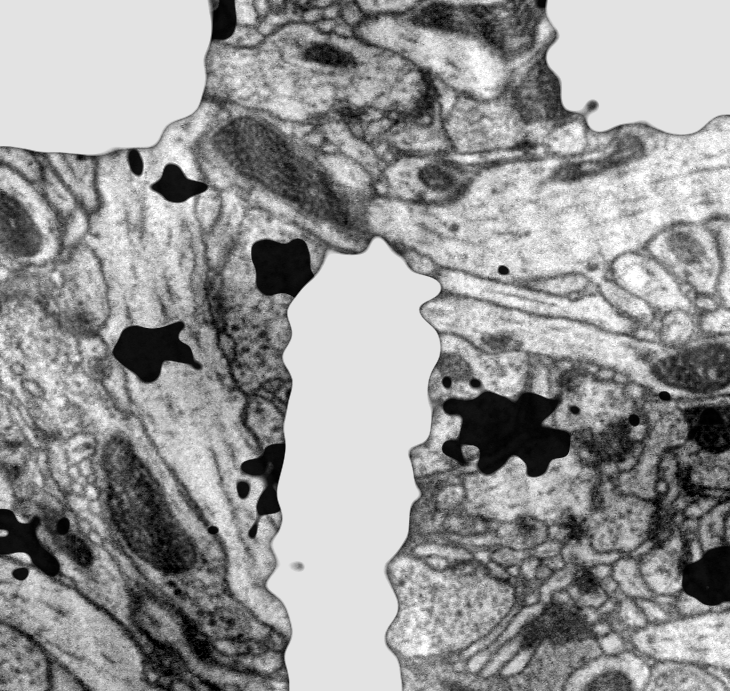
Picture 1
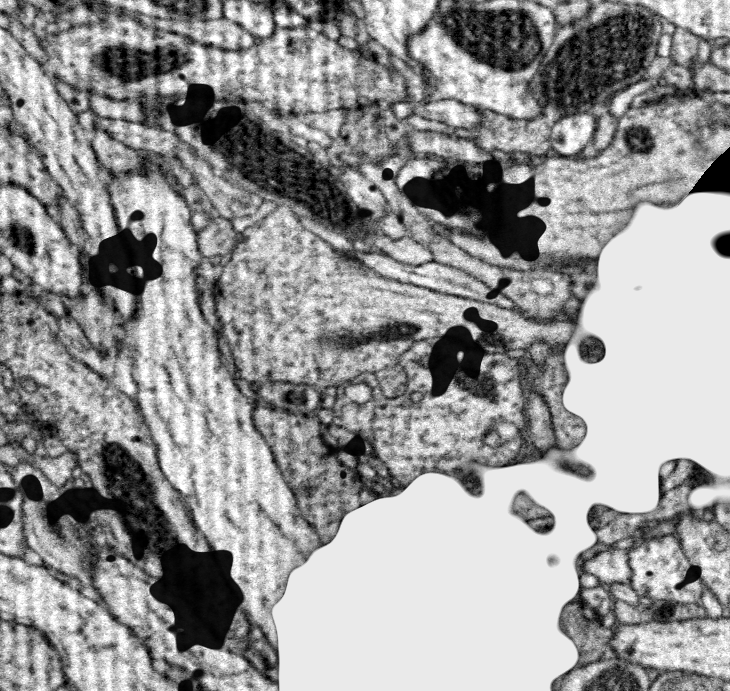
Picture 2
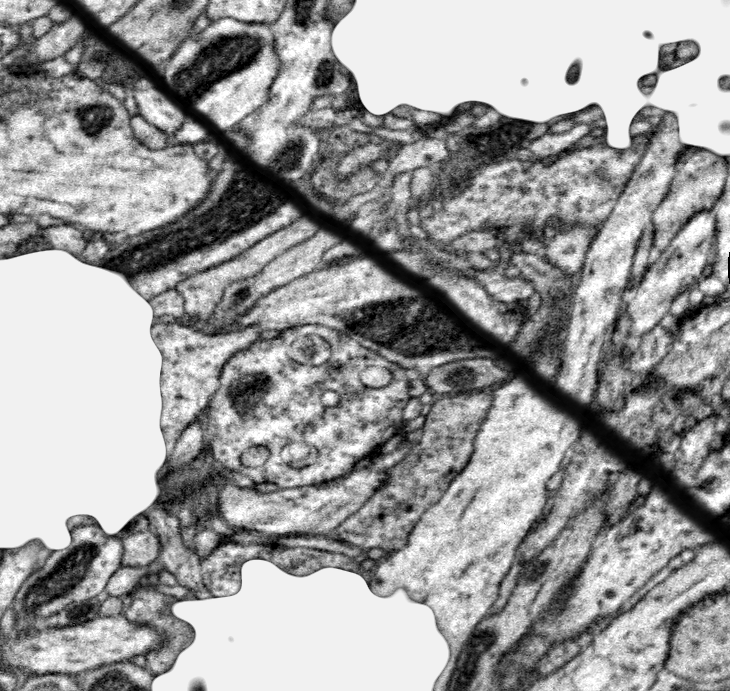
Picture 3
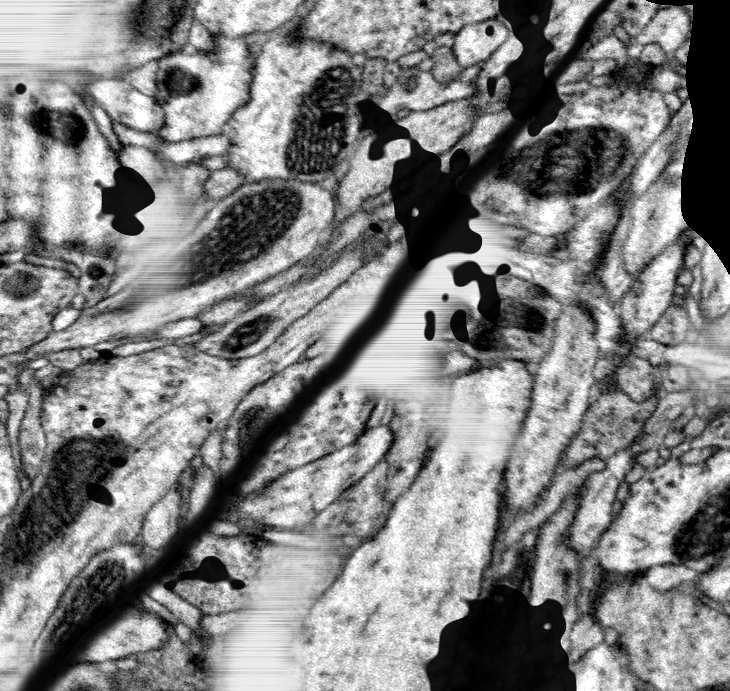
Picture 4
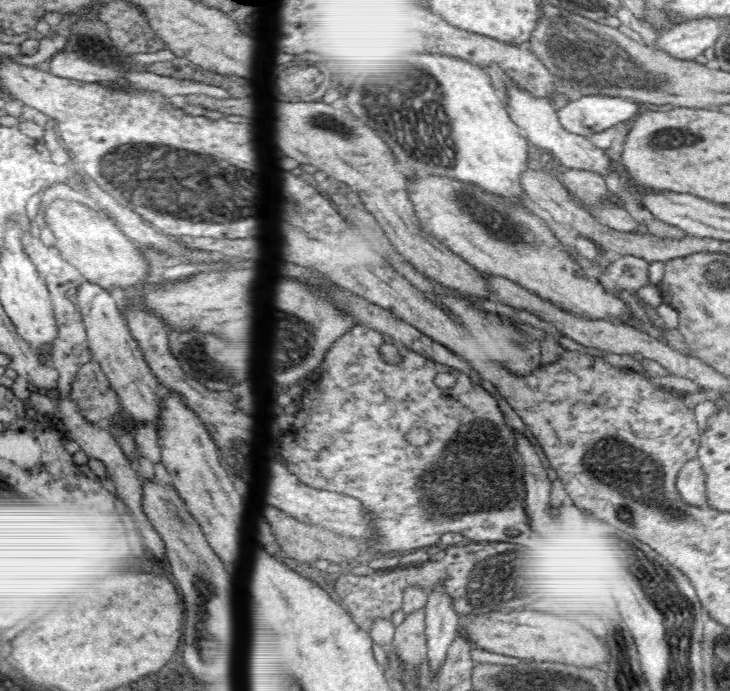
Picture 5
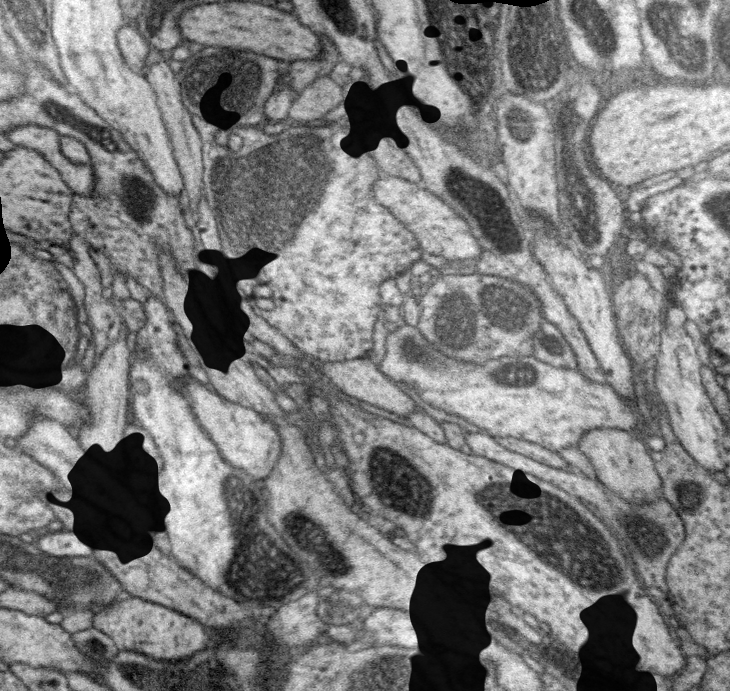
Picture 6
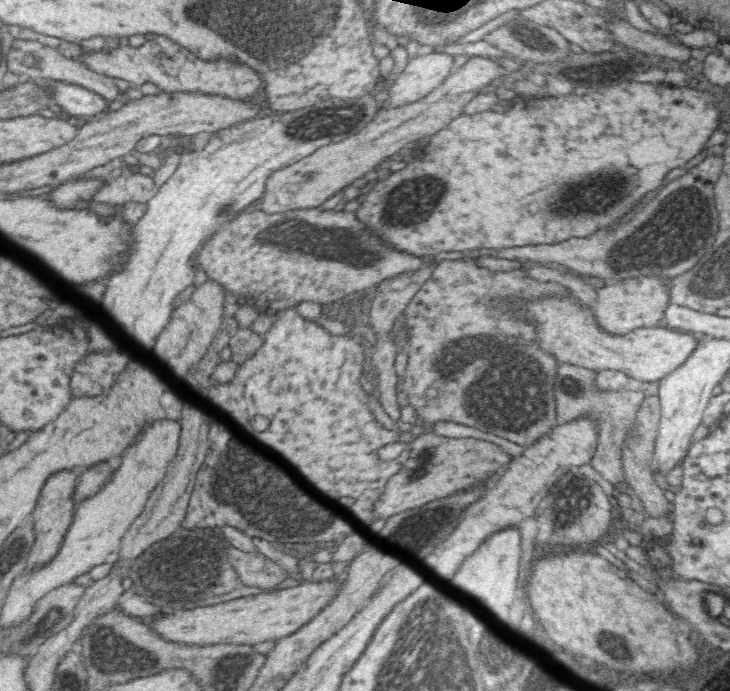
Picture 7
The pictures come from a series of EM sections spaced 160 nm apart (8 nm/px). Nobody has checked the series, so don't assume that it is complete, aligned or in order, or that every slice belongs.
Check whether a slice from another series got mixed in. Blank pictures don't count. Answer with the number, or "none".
none

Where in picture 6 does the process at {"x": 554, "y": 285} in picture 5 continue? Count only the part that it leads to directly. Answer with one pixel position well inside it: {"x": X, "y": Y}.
{"x": 249, "y": 442}

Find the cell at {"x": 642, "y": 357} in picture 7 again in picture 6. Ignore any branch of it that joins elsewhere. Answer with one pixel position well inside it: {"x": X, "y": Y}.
{"x": 528, "y": 399}

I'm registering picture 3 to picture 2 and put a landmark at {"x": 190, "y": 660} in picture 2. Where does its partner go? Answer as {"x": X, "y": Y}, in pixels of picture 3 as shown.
{"x": 548, "y": 649}

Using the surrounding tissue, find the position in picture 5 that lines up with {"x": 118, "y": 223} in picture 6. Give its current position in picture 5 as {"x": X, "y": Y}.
{"x": 641, "y": 431}

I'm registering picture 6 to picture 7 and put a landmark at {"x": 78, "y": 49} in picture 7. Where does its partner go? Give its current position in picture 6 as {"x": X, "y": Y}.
{"x": 27, "y": 599}

